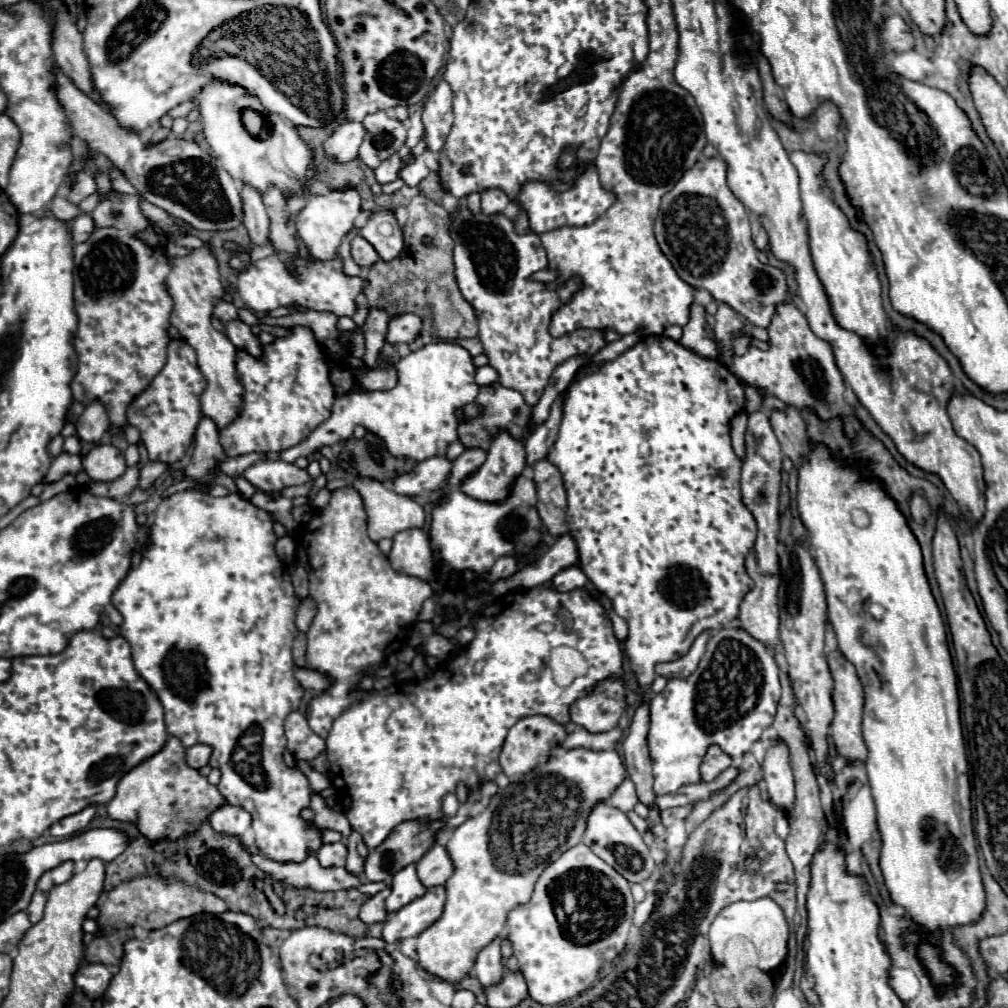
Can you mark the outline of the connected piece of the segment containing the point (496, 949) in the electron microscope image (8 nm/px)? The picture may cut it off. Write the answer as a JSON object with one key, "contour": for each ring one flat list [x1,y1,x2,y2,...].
{"contour":[[496,938,492,944,488,944,476,960,474,966,474,976,480,980,480,984,492,986,498,984,504,976,504,964,502,964,502,954,500,954,500,938]]}

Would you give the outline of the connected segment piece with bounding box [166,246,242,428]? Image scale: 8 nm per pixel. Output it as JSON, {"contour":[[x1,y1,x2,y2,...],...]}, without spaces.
{"contour":[[202,246,202,248,190,250,190,254,186,254,186,256,168,256,168,264,172,268,166,278,166,288,168,288,170,298,174,300,170,324,196,350,198,368,202,372,202,376,206,378,206,388,200,398,202,412,206,416,210,416,218,428,222,428,222,426,230,424,240,412,242,386,238,384,236,366,234,366,236,348,224,332,218,332,212,326,212,306,216,304,216,300,220,296,224,296,218,260,210,252,208,246]]}

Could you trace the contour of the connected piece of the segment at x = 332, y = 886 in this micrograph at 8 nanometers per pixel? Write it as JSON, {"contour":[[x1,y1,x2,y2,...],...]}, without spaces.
{"contour":[[242,842,244,852,252,856,252,862,260,872,264,872,272,882,282,882,290,888,308,888,314,892,336,892,358,888,360,878,350,874,346,868,324,868,320,866,314,852,308,852,306,860,302,862,276,862,264,856,254,844]]}

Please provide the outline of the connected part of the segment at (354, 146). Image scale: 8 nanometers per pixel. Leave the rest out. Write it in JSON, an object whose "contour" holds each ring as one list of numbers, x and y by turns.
{"contour":[[344,122,340,124,322,144,324,148,324,154,338,162,338,164,344,164,344,162,350,162,358,156,358,148,364,140,364,126,360,122]]}

